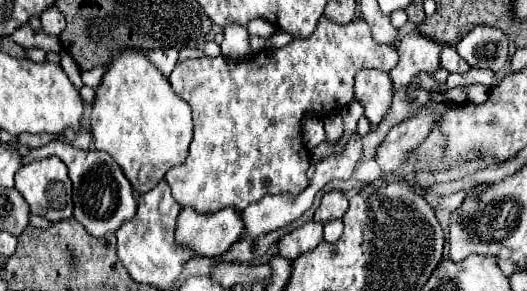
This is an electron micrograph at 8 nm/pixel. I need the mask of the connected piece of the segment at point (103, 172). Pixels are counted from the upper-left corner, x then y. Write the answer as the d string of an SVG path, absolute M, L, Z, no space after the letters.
M55 140L39 150L31 150L29 156L23 158L23 164L45 158L57 156L69 168L69 178L73 182L73 204L75 204L75 220L85 226L91 236L103 236L107 232L115 232L123 222L133 220L137 212L137 202L131 192L131 184L125 178L123 170L107 152L99 150L79 150L63 140Z

